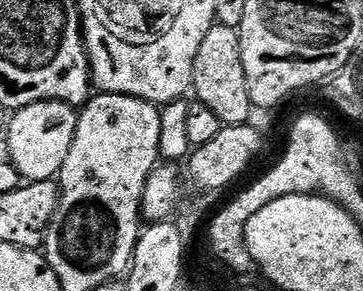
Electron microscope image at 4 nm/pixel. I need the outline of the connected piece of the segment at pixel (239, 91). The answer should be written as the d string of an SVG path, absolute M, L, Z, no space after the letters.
M217 23L211 27L208 35L204 35L204 43L200 43L200 51L196 51L196 63L192 67L192 79L194 80L193 96L200 103L204 103L204 107L208 107L210 114L216 119L220 119L223 125L244 125L251 120L252 106L248 95L248 81L244 75L244 61L240 59L240 39L237 29Z

